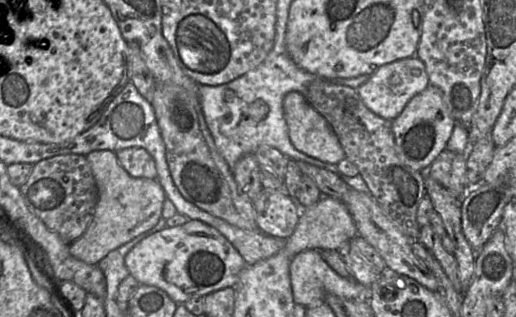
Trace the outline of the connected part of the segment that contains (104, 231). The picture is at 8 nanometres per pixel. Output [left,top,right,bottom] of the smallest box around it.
[69,150,166,265]

